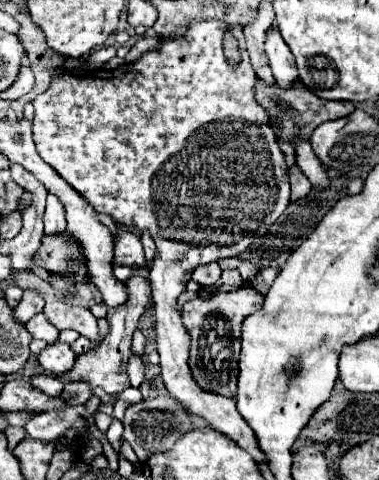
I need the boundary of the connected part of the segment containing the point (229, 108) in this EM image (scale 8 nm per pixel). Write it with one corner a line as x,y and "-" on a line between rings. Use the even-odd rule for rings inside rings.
203,19
203,21
195,21
189,23
187,31
183,35
177,37
159,37
161,45
153,51
147,51
141,59
133,61
133,63
125,63
113,71
109,69
97,69
97,71
87,71
83,75
71,75
71,73
63,73
59,77
55,77
49,85
49,89
45,93
41,93
33,105
35,105
35,117
33,117
33,139
37,145
37,153
43,157
45,163
49,163
95,211
99,213
107,213
111,215
117,223
125,225
125,227
137,227
141,231
149,231
149,235
153,237
155,245
157,245
157,257
155,263
151,263
149,271
149,281
151,281
151,293
153,293
153,305
155,305
155,341
157,341
157,351
161,355
161,379
169,391
169,395
173,395
191,415
199,415
203,419
207,419
211,423
211,427
223,435
227,435
231,441
235,441
239,447
243,447
257,463
265,463
267,457
265,453
259,449
257,445
257,437
253,433
253,429
247,427
247,421
239,415
235,401
223,395
213,395
207,391
201,391
197,387
197,383
193,383
193,377
189,377
189,337
185,335
185,327
181,323
181,313
177,311
177,299
179,295
185,291
185,285
191,279
191,273
195,271
195,267
199,265
207,265
213,261
219,261
223,257
237,257
241,255
251,243
253,239
265,235
269,231
269,227
283,215
283,211
289,205
289,179
287,179
287,165
285,165
285,157
275,141
275,133
271,129
269,123
269,115
267,111
255,101
255,81
257,75
249,63
249,55
247,55
247,47
245,47
245,37
243,37
243,27
235,25
229,27
225,21
219,19
-
231,31
237,41
239,41
239,53
243,57
243,61
237,67
231,67
223,55
223,33
-
211,159
217,159
217,167
225,169
225,171
211,171

